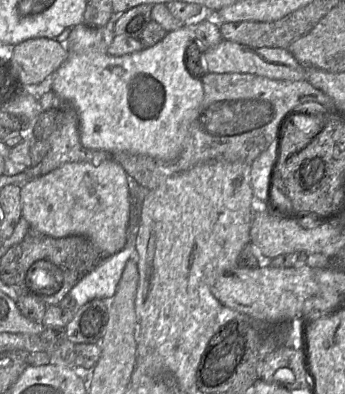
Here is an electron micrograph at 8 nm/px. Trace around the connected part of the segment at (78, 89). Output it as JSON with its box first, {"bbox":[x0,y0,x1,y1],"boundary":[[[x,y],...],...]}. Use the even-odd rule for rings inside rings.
{"bbox":[52,22,204,162],"boundary":[[[84,22],[71,28],[70,34],[66,40],[68,57],[53,73],[52,91],[74,106],[74,111],[78,116],[80,139],[85,148],[104,151],[110,155],[118,152],[145,155],[161,162],[174,162],[179,157],[186,147],[187,139],[193,133],[193,125],[204,98],[204,89],[201,80],[192,77],[184,63],[186,49],[188,45],[195,40],[194,31],[194,23],[186,23],[180,29],[168,32],[160,42],[152,47],[144,48],[141,51],[123,56],[112,56],[107,53],[107,45],[104,43],[101,28],[90,27]]]}

